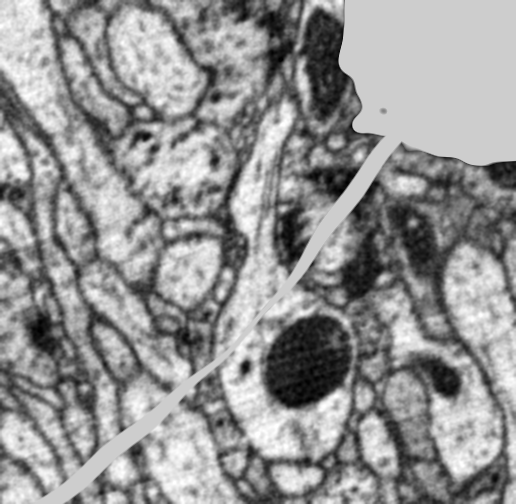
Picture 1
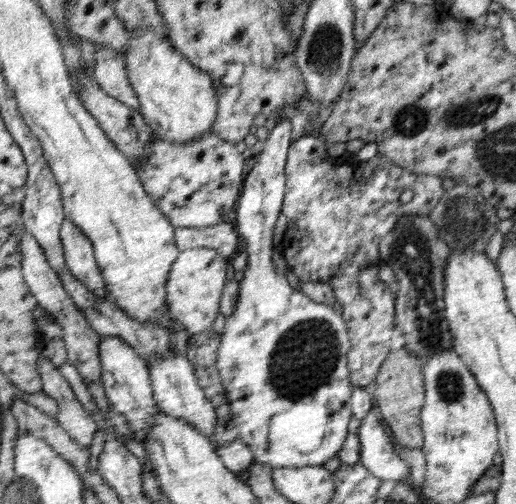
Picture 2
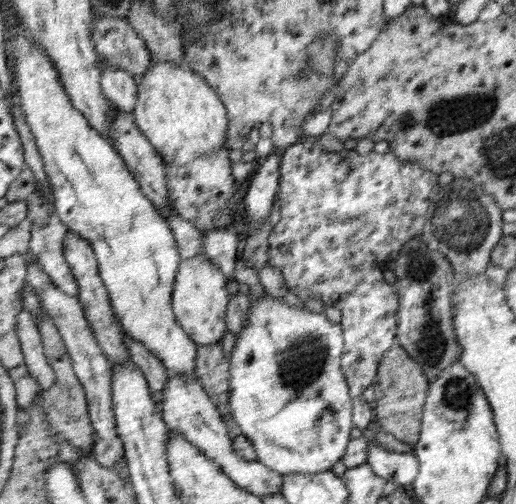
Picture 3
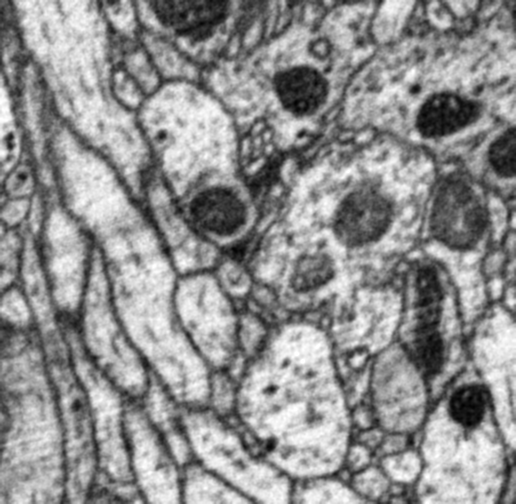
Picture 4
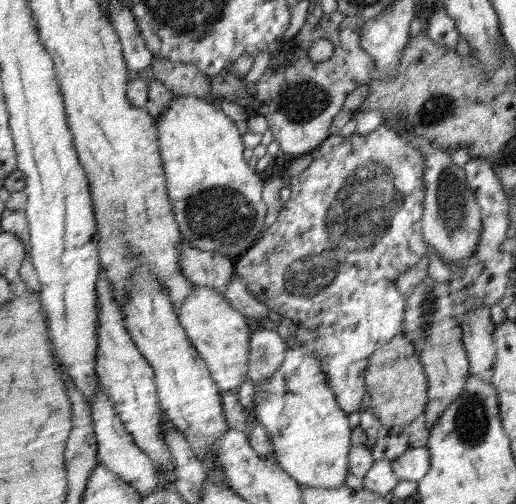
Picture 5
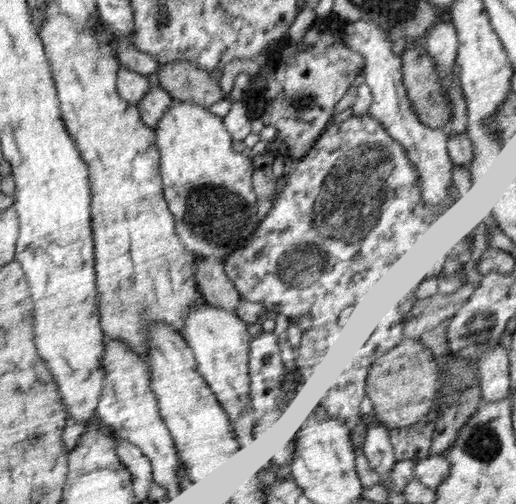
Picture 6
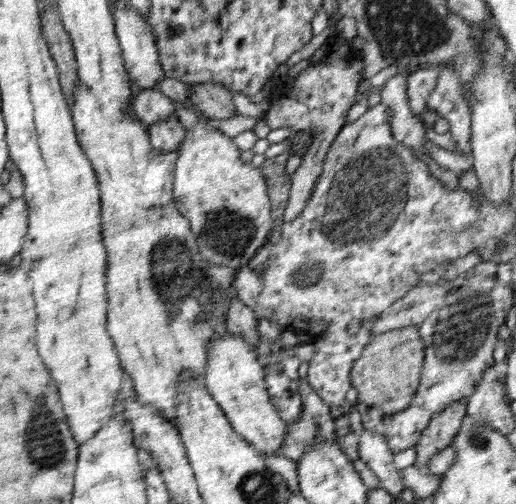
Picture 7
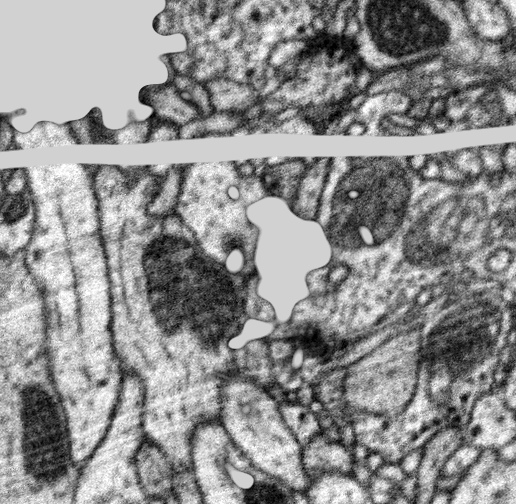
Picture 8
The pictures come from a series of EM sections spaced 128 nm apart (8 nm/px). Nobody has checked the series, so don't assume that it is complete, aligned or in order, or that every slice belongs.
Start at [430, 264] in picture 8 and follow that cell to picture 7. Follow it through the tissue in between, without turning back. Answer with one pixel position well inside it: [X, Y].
[376, 221]

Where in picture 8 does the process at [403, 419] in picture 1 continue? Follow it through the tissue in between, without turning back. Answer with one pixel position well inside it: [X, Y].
[383, 383]

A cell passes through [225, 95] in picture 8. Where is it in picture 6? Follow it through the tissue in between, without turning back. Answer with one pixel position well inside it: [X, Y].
[183, 81]

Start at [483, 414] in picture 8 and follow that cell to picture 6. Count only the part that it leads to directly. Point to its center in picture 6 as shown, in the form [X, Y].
[494, 372]

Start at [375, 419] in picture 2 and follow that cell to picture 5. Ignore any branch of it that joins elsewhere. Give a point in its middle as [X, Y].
[414, 465]

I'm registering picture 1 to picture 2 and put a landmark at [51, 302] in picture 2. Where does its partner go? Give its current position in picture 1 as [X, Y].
[49, 300]

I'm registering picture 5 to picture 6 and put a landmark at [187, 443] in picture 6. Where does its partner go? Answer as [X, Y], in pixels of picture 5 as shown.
[198, 454]

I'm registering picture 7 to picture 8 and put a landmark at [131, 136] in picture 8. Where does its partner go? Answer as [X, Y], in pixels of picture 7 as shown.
[132, 147]

